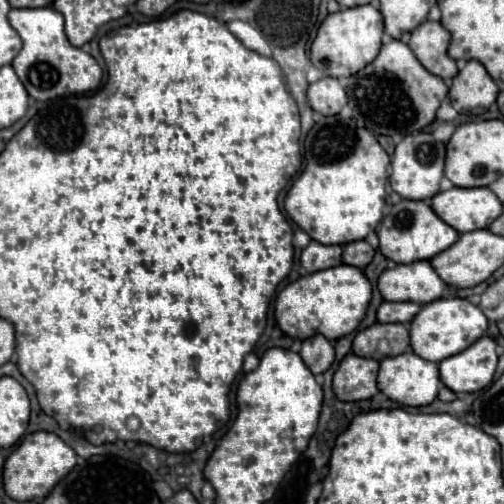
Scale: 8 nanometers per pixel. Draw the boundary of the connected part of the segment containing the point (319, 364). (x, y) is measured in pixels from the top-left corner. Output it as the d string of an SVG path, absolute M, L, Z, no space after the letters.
M321 335L305 339L299 353L301 353L301 359L305 361L305 365L309 365L313 375L325 373L331 367L331 363L335 361L333 345Z

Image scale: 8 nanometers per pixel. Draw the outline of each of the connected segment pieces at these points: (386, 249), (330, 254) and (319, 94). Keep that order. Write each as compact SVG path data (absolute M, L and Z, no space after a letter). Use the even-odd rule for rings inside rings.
M409 199L391 205L391 209L377 227L377 235L379 235L381 253L395 263L413 263L413 261L431 259L437 253L449 249L459 239L459 233L437 217L429 201L409 201Z
M311 241L303 253L301 253L301 265L309 271L321 271L321 269L329 269L333 265L341 263L341 245L323 245L319 241Z
M323 77L307 89L307 101L321 115L337 115L347 103L347 93L335 77Z

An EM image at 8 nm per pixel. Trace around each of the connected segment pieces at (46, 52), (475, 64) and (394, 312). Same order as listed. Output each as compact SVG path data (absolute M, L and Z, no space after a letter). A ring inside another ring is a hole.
M55 7L11 9L9 23L23 41L21 53L13 59L13 69L17 69L17 77L25 81L25 89L29 89L33 99L47 101L73 93L89 93L99 87L103 75L101 67L89 53L69 43L63 27L63 15Z
M467 61L449 89L451 101L467 113L483 113L497 99L499 87L479 61Z
M383 301L381 307L377 309L377 321L379 323L409 323L417 313L421 305L403 301L403 303L389 303Z

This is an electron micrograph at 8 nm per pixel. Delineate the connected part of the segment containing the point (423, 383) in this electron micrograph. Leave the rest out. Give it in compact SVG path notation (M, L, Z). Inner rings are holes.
M405 351L397 357L385 357L381 361L377 381L379 381L379 391L385 393L391 401L397 401L401 405L411 405L411 407L429 405L437 397L439 383L441 383L439 365L415 355L413 351Z

